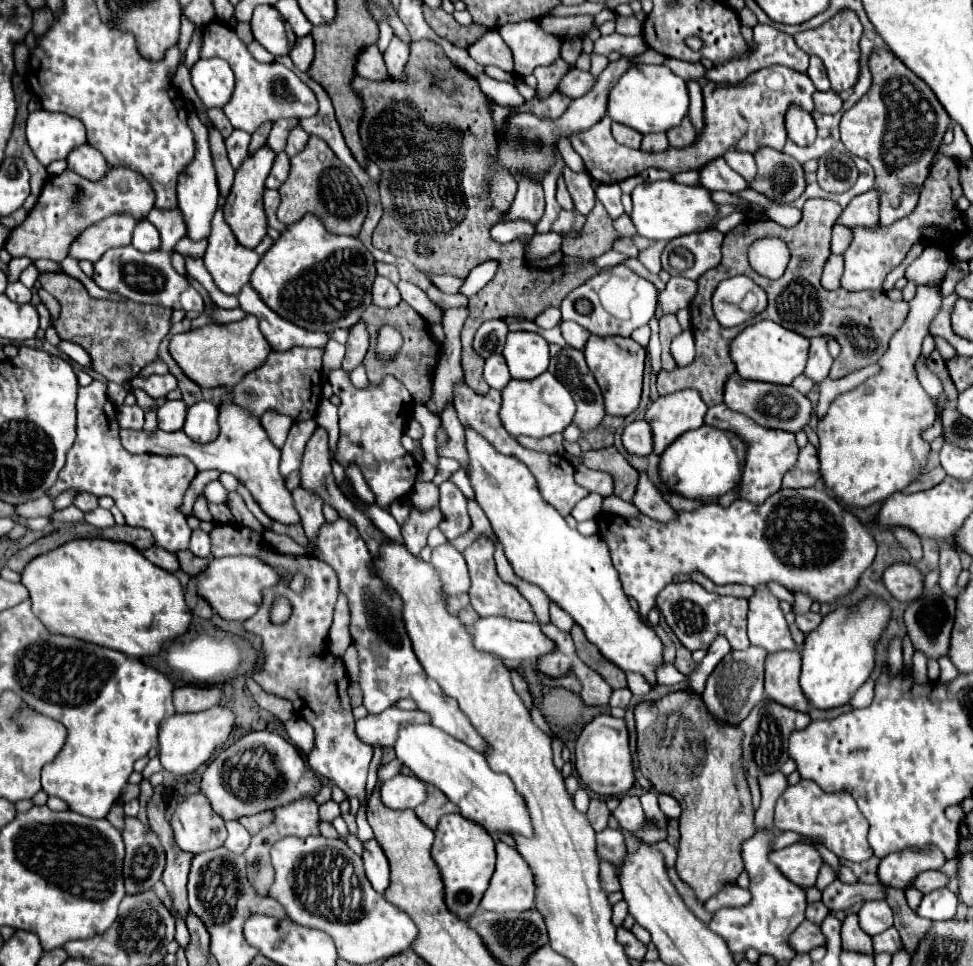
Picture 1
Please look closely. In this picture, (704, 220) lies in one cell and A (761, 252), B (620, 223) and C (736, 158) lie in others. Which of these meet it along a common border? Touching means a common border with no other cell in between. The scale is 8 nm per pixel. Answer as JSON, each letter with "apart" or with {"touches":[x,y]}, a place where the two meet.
{"A":"apart","B":{"touches":[633,224]},"C":"apart"}

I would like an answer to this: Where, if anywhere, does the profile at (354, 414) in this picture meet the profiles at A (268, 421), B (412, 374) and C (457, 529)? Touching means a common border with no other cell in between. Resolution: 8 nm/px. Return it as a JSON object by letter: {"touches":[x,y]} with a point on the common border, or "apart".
{"A":"apart","B":{"touches":[403,386]},"C":"apart"}

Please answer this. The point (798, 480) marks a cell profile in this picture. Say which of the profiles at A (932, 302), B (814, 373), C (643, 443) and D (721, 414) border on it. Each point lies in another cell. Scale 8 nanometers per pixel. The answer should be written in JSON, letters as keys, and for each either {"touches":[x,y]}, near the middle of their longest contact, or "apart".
{"A":{"touches":[819,465]},"B":"apart","C":"apart","D":{"touches":[790,468]}}

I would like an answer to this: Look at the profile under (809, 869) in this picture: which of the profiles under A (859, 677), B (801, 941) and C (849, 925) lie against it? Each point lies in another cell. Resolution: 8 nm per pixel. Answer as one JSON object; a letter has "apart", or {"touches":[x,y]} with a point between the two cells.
{"A":"apart","B":"apart","C":"apart"}

